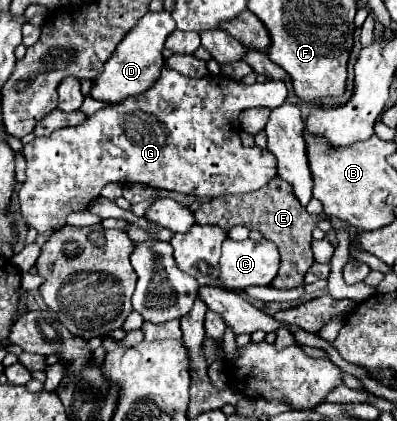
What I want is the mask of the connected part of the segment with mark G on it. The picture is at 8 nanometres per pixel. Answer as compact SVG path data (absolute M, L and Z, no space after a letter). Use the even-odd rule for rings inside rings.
M162 67L160 79L144 95L114 103L88 117L84 125L54 131L50 137L36 137L24 147L28 167L26 181L18 189L20 215L28 229L36 229L38 235L46 235L48 231L64 227L70 213L86 211L88 203L94 201L108 183L142 183L156 189L210 199L228 193L238 195L258 191L276 177L276 157L268 149L260 149L256 145L244 147L240 143L238 115L246 107L280 107L286 97L288 91L282 81L244 85L242 81L232 81L222 75L190 79Z

